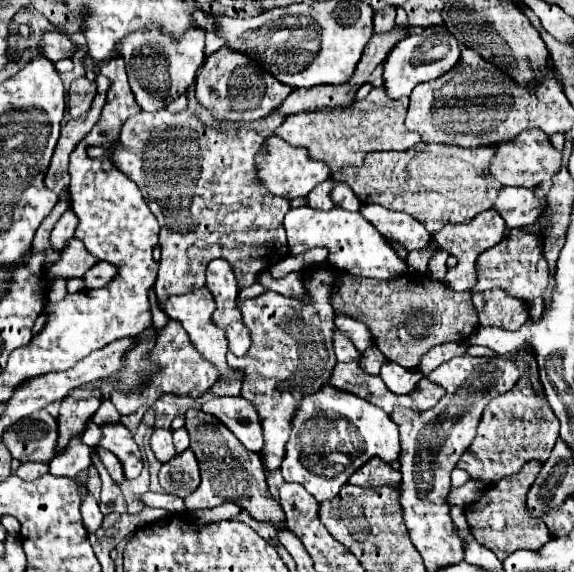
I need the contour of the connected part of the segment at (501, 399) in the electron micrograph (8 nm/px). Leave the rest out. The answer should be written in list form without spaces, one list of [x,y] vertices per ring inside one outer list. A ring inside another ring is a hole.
[[[526,352],[516,354],[505,354],[502,358],[514,360],[524,376],[518,380],[518,384],[508,392],[494,398],[480,420],[478,434],[470,448],[464,452],[464,456],[458,460],[458,468],[464,468],[474,480],[480,480],[484,484],[494,484],[500,478],[516,474],[528,460],[548,460],[556,440],[558,440],[558,422],[552,414],[552,408],[548,402],[536,396],[534,386],[530,382],[528,365],[524,360],[517,360],[515,357],[524,357]]]

